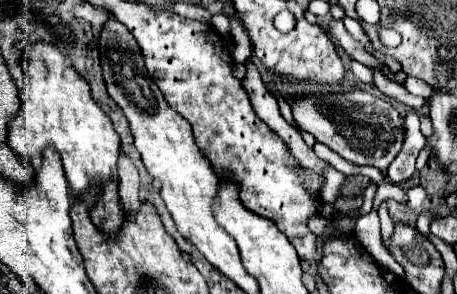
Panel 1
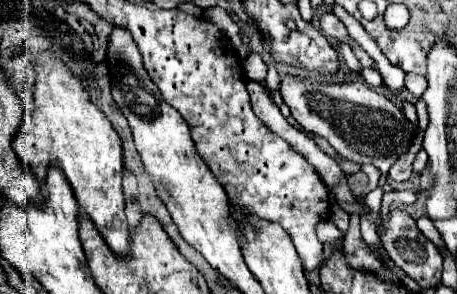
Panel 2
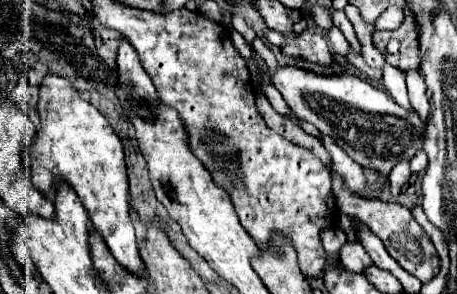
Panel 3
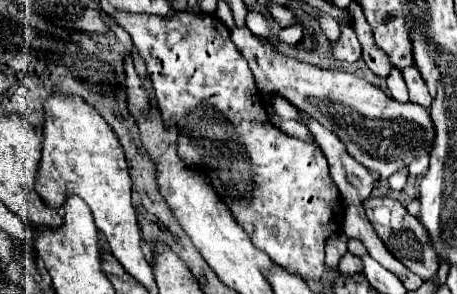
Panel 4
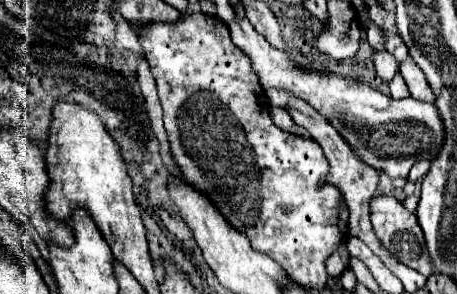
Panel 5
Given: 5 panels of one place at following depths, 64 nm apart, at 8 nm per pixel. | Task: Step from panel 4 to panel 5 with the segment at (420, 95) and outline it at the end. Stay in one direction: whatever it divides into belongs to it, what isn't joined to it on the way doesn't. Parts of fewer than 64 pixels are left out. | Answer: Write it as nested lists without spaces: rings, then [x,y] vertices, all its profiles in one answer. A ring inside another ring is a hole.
[[[412,58],[404,60],[404,64],[400,64],[400,74],[406,80],[408,88],[410,88],[410,96],[416,100],[424,100],[424,102],[434,102],[436,96],[432,96],[432,88],[424,76],[424,72],[420,70],[418,64],[414,64]]]

